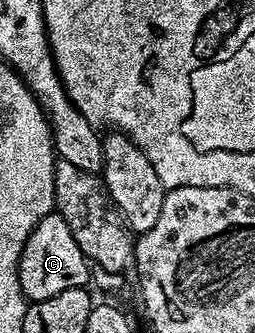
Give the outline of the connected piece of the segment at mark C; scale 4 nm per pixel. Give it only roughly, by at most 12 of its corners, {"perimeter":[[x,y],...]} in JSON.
{"perimeter":[[46,215],[19,258],[23,295],[40,303],[87,287],[92,268],[69,225]]}

